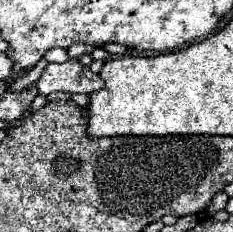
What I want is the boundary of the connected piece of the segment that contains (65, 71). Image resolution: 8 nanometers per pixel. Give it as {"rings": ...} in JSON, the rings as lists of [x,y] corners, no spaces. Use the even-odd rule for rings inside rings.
{"rings":[[[68,60],[62,64],[48,64],[42,72],[36,88],[40,94],[48,96],[50,92],[82,92],[90,94],[102,88],[102,78],[94,74],[88,66],[78,60]]]}

